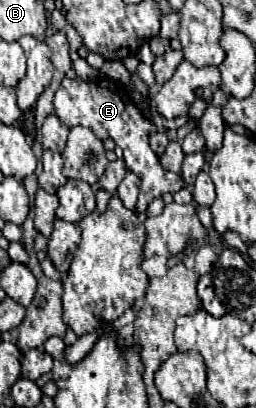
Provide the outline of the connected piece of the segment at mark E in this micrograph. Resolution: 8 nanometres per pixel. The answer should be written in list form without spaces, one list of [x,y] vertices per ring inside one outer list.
[[[65,78],[59,86],[59,90],[55,92],[55,114],[59,116],[59,120],[65,126],[85,126],[91,128],[101,140],[111,138],[117,146],[121,146],[123,150],[123,162],[125,168],[133,174],[139,176],[141,180],[141,192],[139,192],[139,202],[137,202],[137,212],[145,212],[147,204],[155,198],[155,196],[163,196],[163,194],[175,194],[181,188],[185,188],[185,180],[181,174],[173,174],[167,172],[159,158],[155,156],[155,152],[149,146],[149,136],[155,132],[161,132],[155,124],[151,124],[139,110],[137,106],[131,102],[129,92],[125,90],[125,86],[109,80],[109,78],[97,78],[91,82],[85,80],[69,80]]]

